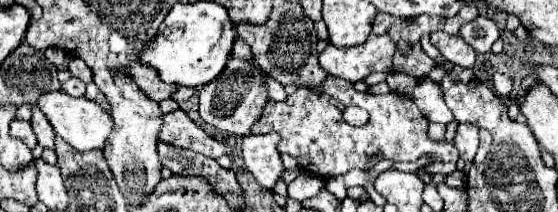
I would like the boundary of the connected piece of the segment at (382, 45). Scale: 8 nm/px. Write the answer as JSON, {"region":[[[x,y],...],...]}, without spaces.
{"region":[[[370,34],[368,42],[354,48],[338,48],[328,44],[320,54],[320,66],[336,78],[354,82],[364,80],[372,72],[392,72],[396,44],[388,34]]]}

